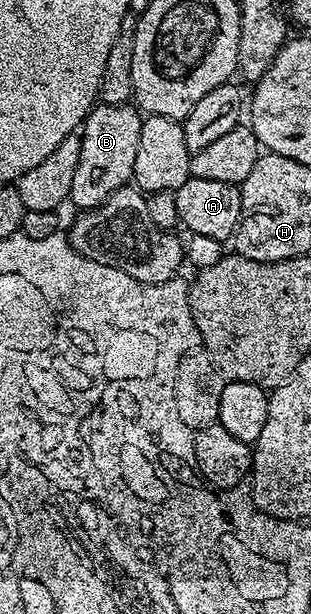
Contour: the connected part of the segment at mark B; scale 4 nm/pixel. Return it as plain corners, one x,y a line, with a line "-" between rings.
98,103
91,109
80,126
80,163
76,163
76,176
72,179
72,191
68,198
69,204
75,205
75,210
85,211
100,207
116,190
127,188
133,182
143,120
143,114
130,103

